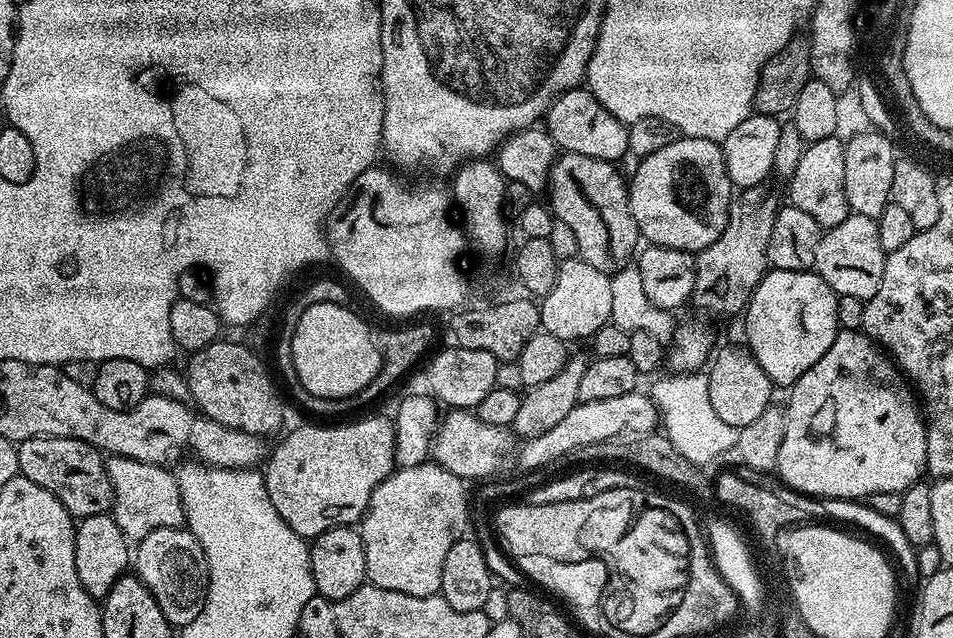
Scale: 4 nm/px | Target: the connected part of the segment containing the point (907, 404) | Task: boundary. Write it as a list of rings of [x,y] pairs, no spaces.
[[[837,331],[830,350],[790,389],[786,434],[775,466],[788,488],[807,497],[859,501],[879,492],[905,492],[925,475],[928,429],[921,405],[899,367],[863,331]]]

